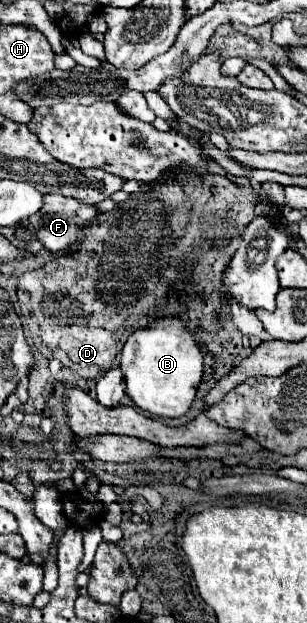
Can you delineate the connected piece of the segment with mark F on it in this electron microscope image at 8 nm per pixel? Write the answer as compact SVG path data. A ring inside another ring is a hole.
M45 195L43 207L31 217L37 239L47 251L57 253L79 243L83 227L99 215L95 205L85 205L63 195Z

